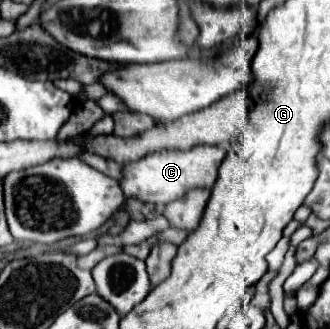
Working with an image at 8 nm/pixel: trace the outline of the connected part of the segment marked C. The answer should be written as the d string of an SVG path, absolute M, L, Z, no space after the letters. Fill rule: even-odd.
M194 146L190 150L168 150L148 154L138 162L124 164L124 178L120 186L126 198L138 198L152 204L168 204L172 200L184 198L190 190L212 188L218 178L218 168L226 156L220 146Z

